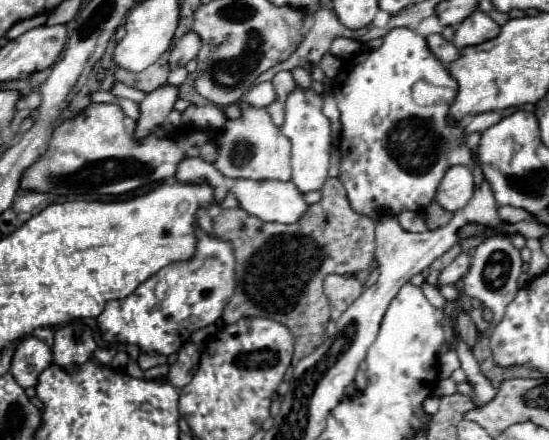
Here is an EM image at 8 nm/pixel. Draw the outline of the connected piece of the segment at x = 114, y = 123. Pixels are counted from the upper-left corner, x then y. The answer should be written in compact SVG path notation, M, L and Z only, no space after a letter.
M91 103L75 119L65 121L53 131L49 149L25 171L21 189L57 195L123 195L141 185L173 177L183 157L199 155L205 161L215 159L213 135L207 131L183 129L163 141L149 135L143 143L135 143L133 131L135 121L119 105Z

